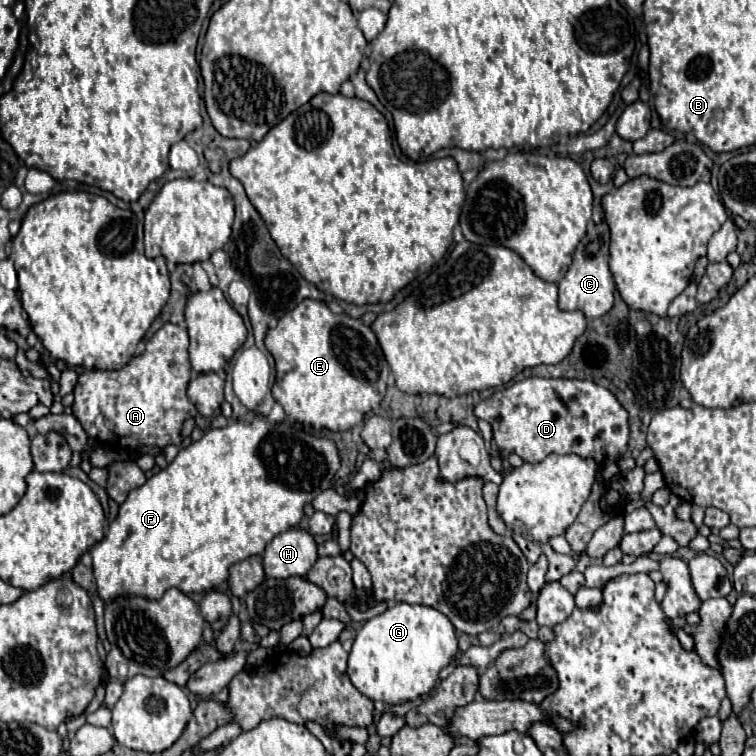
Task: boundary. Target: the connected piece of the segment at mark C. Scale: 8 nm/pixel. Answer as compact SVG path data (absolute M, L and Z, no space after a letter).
M601 220L599 224L595 224L595 234L585 234L583 240L577 244L577 250L573 254L573 264L559 282L561 310L581 310L587 318L599 318L611 310L615 282L609 270L609 242L611 242L609 224Z

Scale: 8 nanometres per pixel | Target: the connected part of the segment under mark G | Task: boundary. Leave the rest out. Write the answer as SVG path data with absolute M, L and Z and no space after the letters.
M399 602L357 630L349 652L347 674L353 686L373 702L403 704L427 694L435 686L439 670L447 666L455 654L457 634L447 616L429 606Z

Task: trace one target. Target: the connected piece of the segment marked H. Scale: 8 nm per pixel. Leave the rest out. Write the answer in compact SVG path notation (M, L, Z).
M285 530L277 534L263 552L263 568L267 576L289 578L305 576L317 560L317 546L305 530Z

